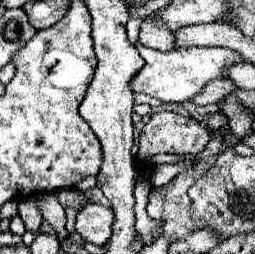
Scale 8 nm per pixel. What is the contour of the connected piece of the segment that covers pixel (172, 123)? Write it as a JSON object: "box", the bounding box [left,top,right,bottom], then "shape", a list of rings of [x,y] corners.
{"box":[137,111,227,165],"shape":[[[161,111],[149,117],[149,121],[145,123],[141,135],[139,135],[139,153],[137,153],[137,161],[141,165],[145,165],[145,159],[157,153],[201,153],[205,149],[205,145],[209,143],[209,129],[221,129],[223,125],[227,125],[227,115],[223,113],[215,113],[209,117],[207,125],[201,121],[195,121],[193,117],[183,117],[179,113],[171,113],[171,111]]]}

